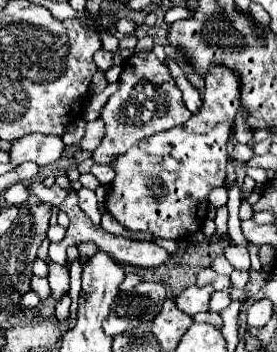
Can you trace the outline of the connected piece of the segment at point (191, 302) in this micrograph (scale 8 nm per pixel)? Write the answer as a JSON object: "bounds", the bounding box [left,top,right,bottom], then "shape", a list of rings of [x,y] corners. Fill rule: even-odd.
{"bounds":[175,286,213,316],"shape":[[[189,286],[185,288],[177,298],[175,304],[179,306],[179,310],[187,312],[189,316],[195,316],[197,312],[207,312],[209,310],[209,298],[213,294],[213,286]]]}

